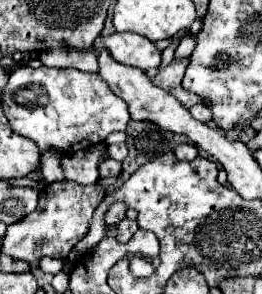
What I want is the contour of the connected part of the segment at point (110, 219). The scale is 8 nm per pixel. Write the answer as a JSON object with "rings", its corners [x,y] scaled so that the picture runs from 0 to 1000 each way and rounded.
{"rings":[[[424,697],[424,711],[408,718],[408,731],[401,731],[401,759],[408,776],[427,769],[447,769],[454,762],[454,752],[477,738],[477,724],[485,718],[485,701],[481,697]]]}

